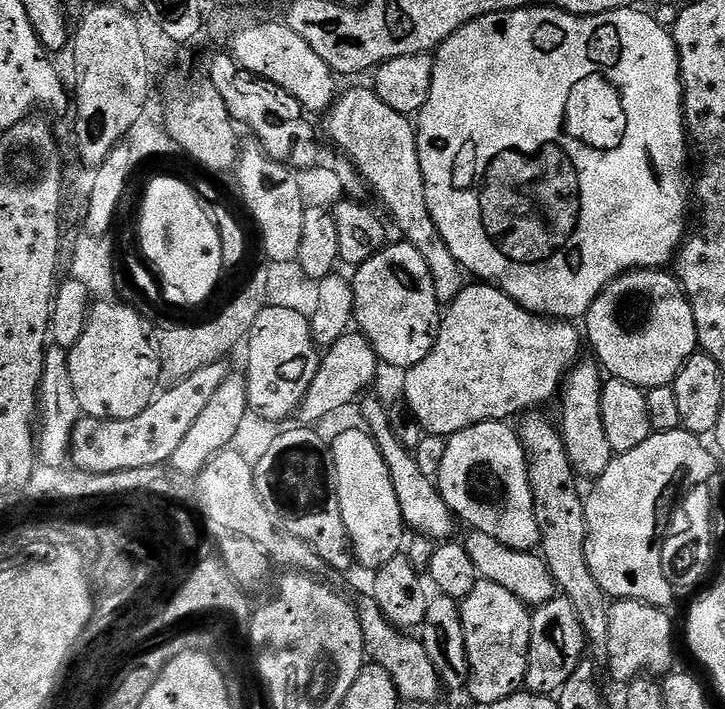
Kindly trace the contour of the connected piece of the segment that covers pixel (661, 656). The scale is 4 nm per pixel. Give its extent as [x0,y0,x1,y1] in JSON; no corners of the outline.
[606,600,672,686]

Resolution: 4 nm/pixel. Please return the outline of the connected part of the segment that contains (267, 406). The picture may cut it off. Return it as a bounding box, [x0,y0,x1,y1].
[248,306,322,422]

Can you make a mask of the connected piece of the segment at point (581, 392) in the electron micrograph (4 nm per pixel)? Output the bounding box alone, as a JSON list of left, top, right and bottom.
[558,359,613,478]

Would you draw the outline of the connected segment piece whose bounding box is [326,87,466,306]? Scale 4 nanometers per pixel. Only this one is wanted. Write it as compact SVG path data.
M371 87L352 88L343 96L344 93L327 113L327 139L353 162L370 192L372 190L380 199L379 207L386 213L387 219L394 228L396 223L397 230L404 235L401 237L413 244L422 258L426 258L426 266L430 266L430 274L434 278L434 294L440 305L452 304L465 286L466 273L454 254L450 254L450 246L446 246L446 238L442 238L430 214L413 121L398 110L390 110L390 106L386 106Z

